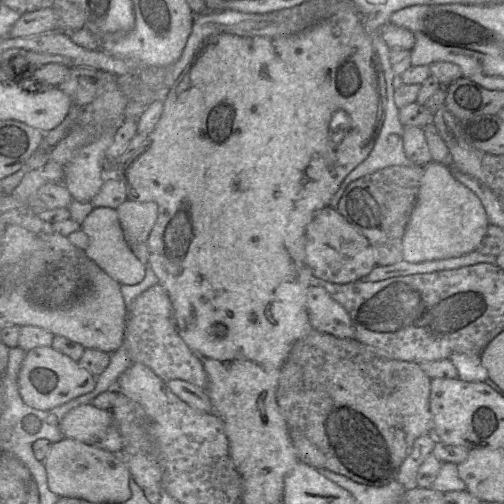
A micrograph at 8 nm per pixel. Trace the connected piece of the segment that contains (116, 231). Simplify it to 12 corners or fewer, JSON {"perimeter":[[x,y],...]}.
{"perimeter":[[93,208],[81,224],[85,254],[120,285],[143,280],[116,209]]}

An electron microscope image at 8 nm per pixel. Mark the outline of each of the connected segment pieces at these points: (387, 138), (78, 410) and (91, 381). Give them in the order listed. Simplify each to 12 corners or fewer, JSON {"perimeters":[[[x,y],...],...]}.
{"perimeters":[[[386,84],[380,133],[368,157],[332,197],[338,205],[353,181],[389,166],[412,166],[403,148],[404,125]],[[79,405],[60,422],[65,438],[120,453],[110,410]],[[53,347],[26,351],[17,383],[50,410],[92,392],[96,376]]]}

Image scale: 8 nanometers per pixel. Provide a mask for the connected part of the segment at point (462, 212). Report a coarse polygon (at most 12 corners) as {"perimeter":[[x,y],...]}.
{"perimeter":[[432,160],[403,236],[403,260],[475,251],[480,199]]}

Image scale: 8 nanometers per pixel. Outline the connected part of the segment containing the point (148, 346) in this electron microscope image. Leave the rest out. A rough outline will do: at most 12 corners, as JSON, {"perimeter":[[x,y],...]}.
{"perimeter":[[160,284],[133,301],[123,343],[132,363],[200,388],[207,375],[177,332]]}

